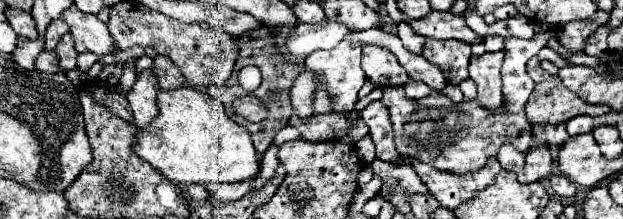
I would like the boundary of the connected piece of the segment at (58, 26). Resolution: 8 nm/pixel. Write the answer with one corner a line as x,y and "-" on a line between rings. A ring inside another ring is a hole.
55,19
53,23
49,23
47,35
45,35
45,49
47,49
47,51
55,49
55,45
59,43
59,39
61,39
67,31
69,31
69,27
67,27
67,23
65,23
63,19

